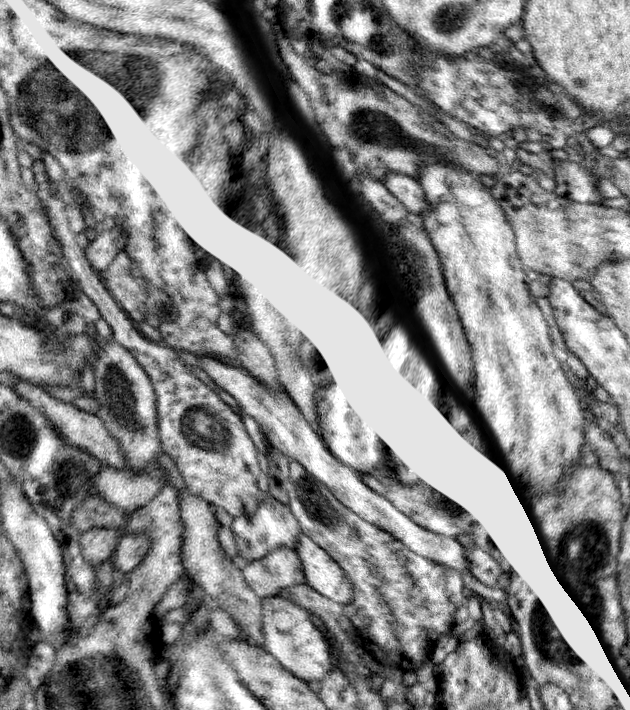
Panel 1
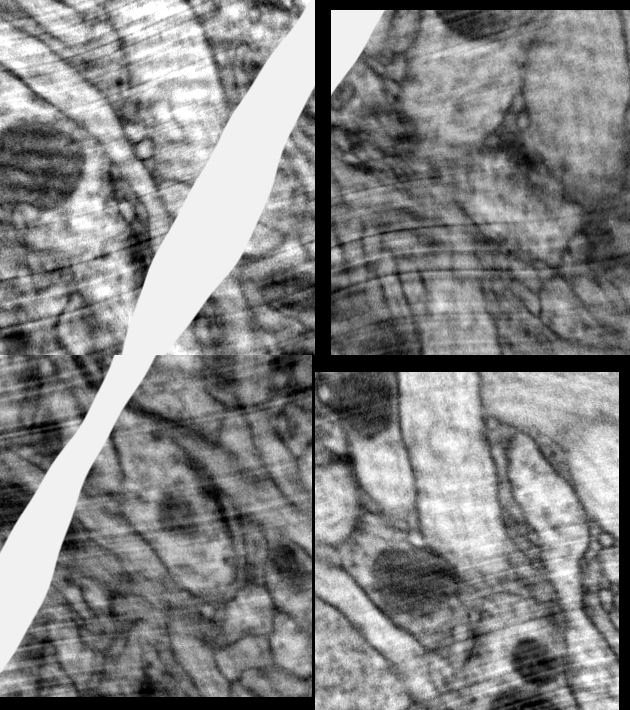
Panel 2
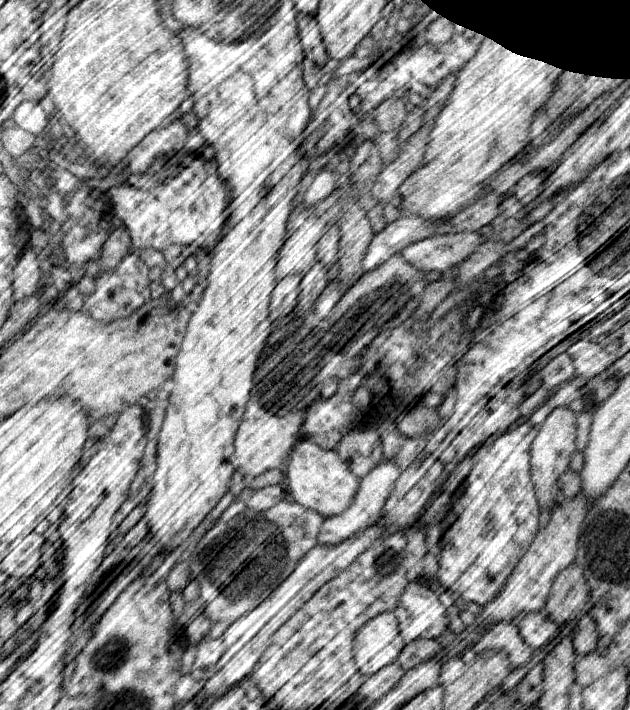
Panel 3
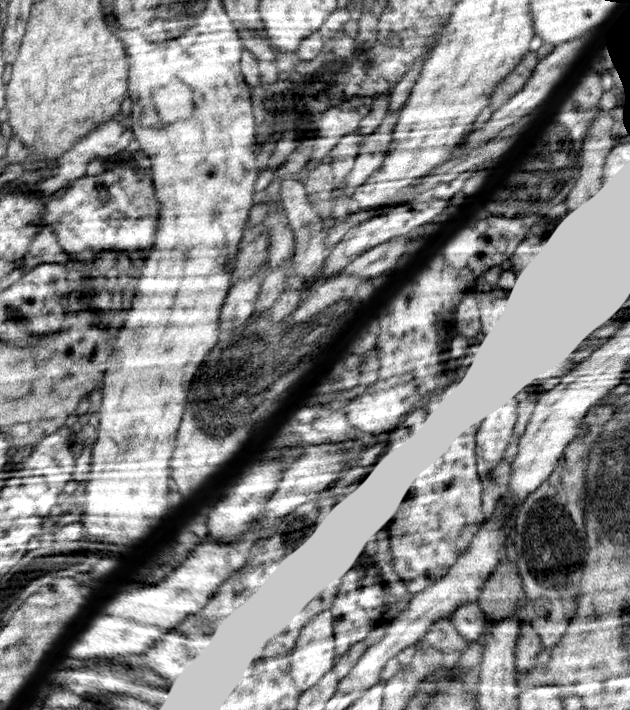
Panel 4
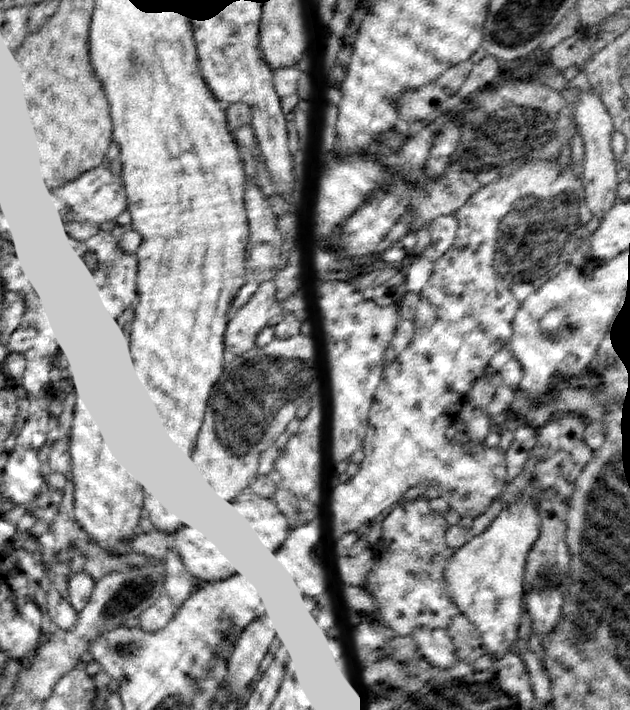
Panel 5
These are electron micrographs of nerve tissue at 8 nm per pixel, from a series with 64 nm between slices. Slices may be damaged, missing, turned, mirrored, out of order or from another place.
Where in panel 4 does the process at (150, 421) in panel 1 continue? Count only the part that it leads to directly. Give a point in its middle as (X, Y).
(492, 437)

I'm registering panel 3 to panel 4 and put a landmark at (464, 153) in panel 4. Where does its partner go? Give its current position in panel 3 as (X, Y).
(519, 156)

